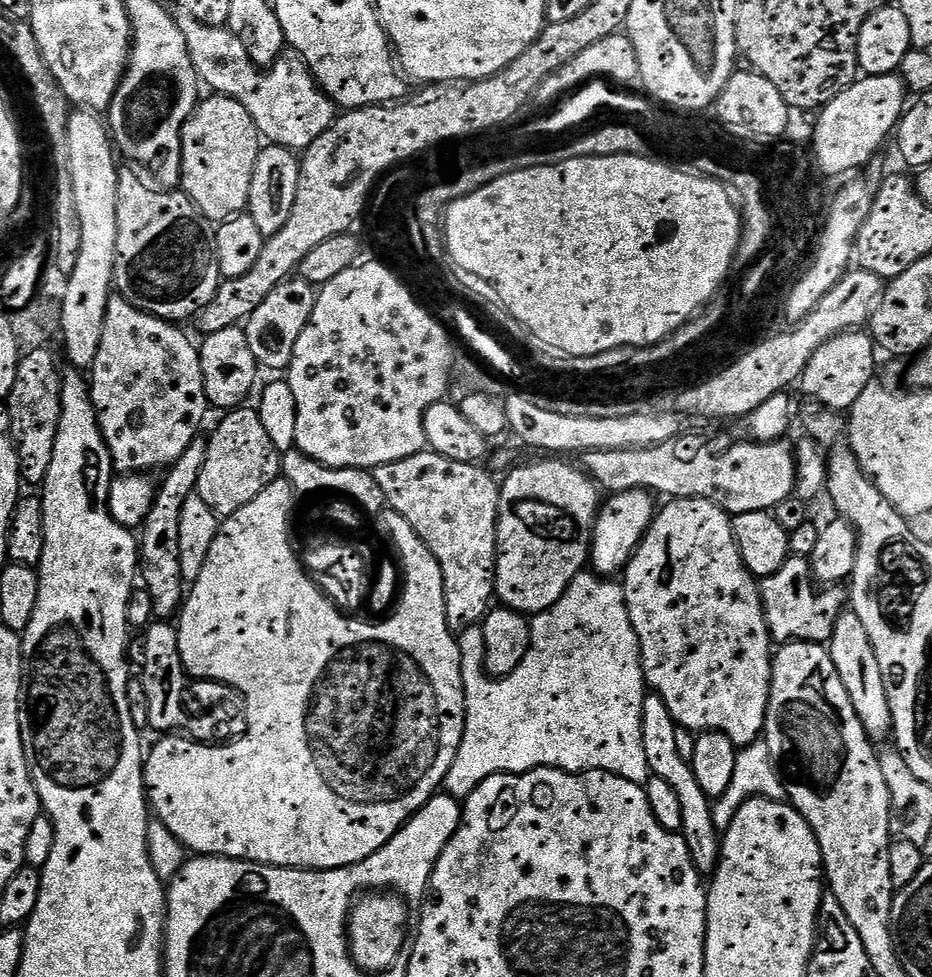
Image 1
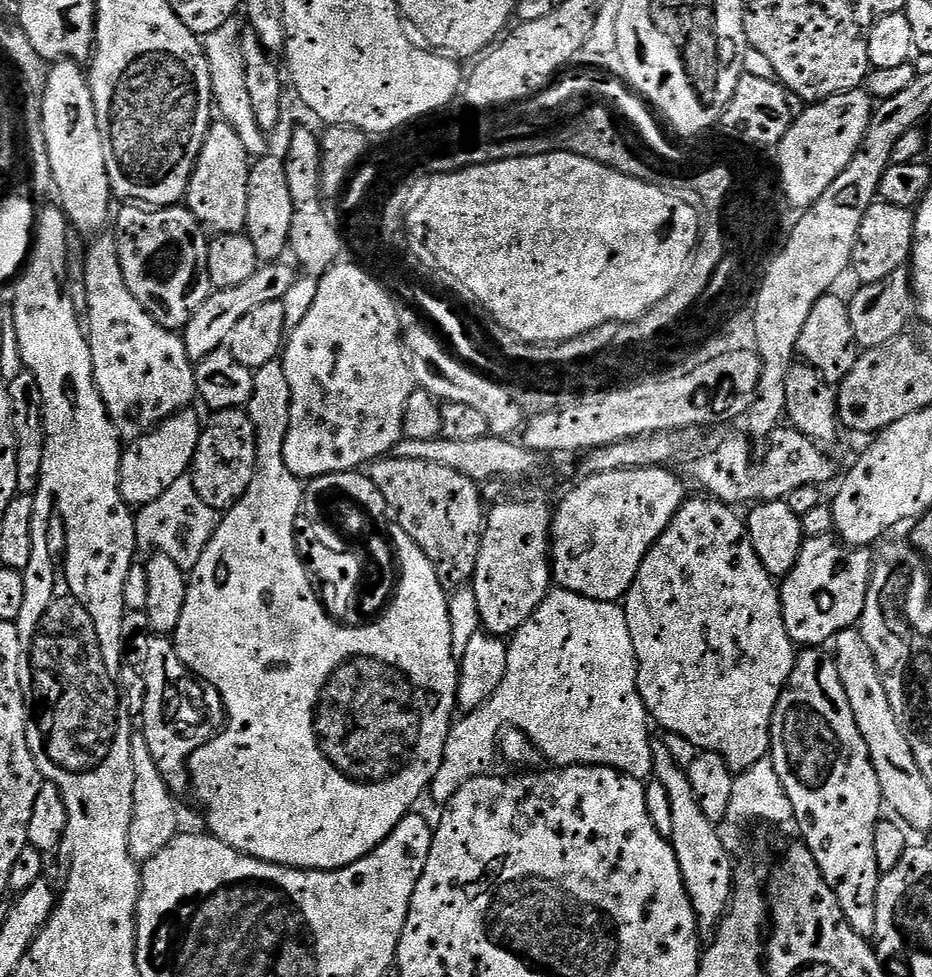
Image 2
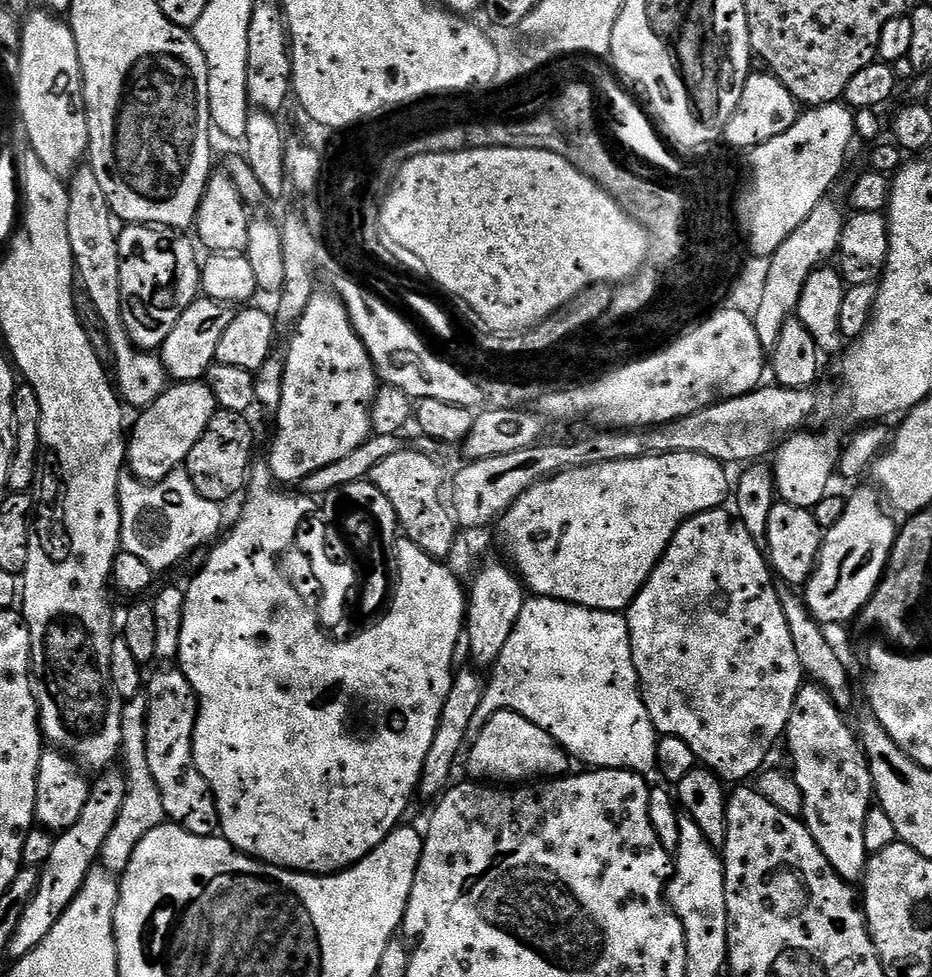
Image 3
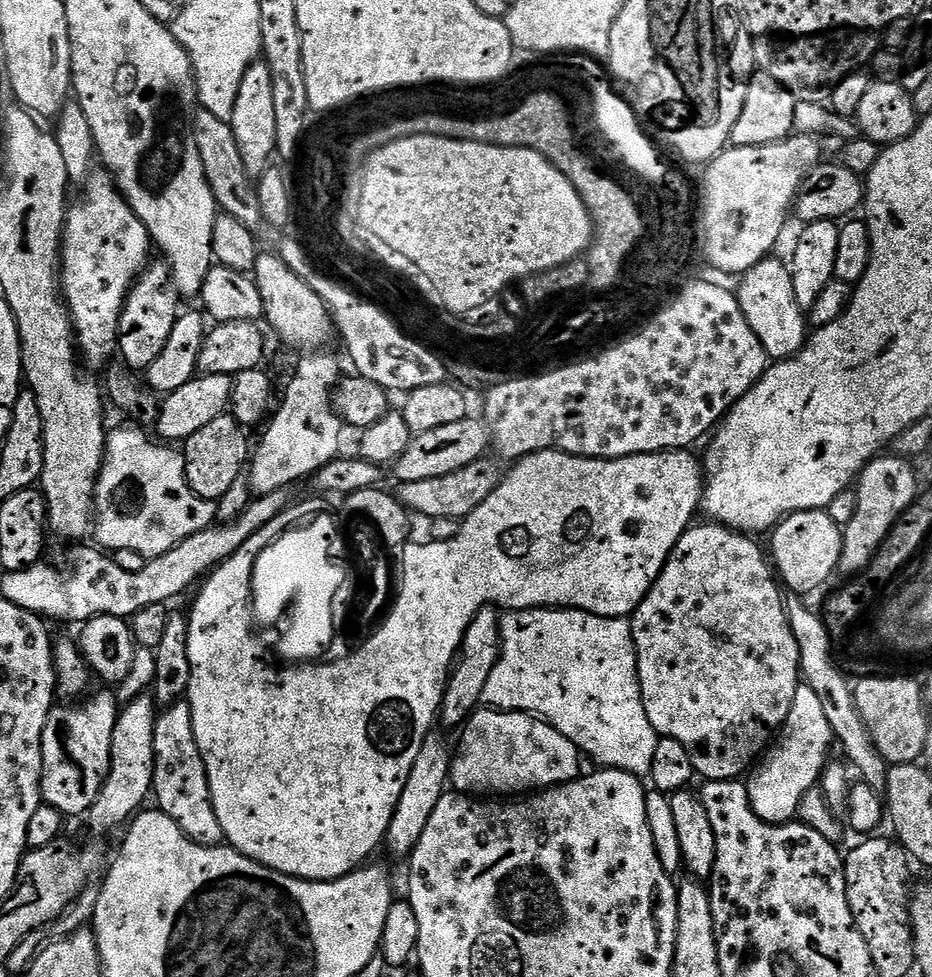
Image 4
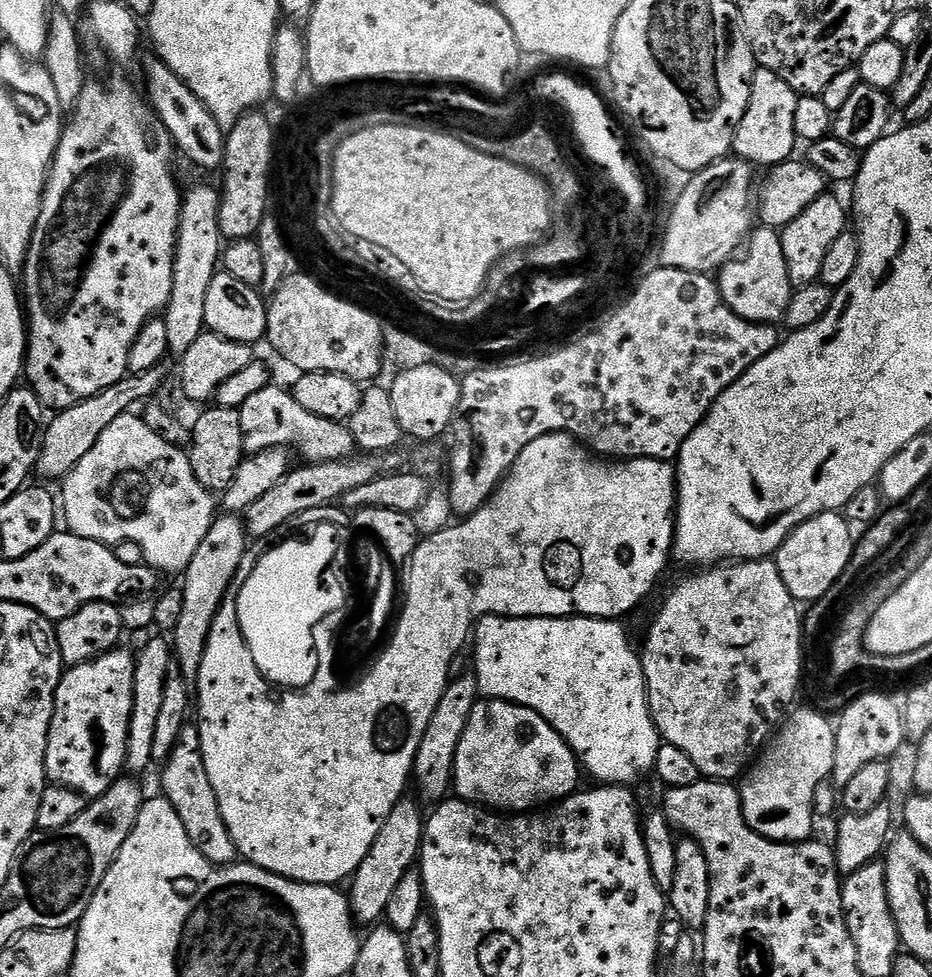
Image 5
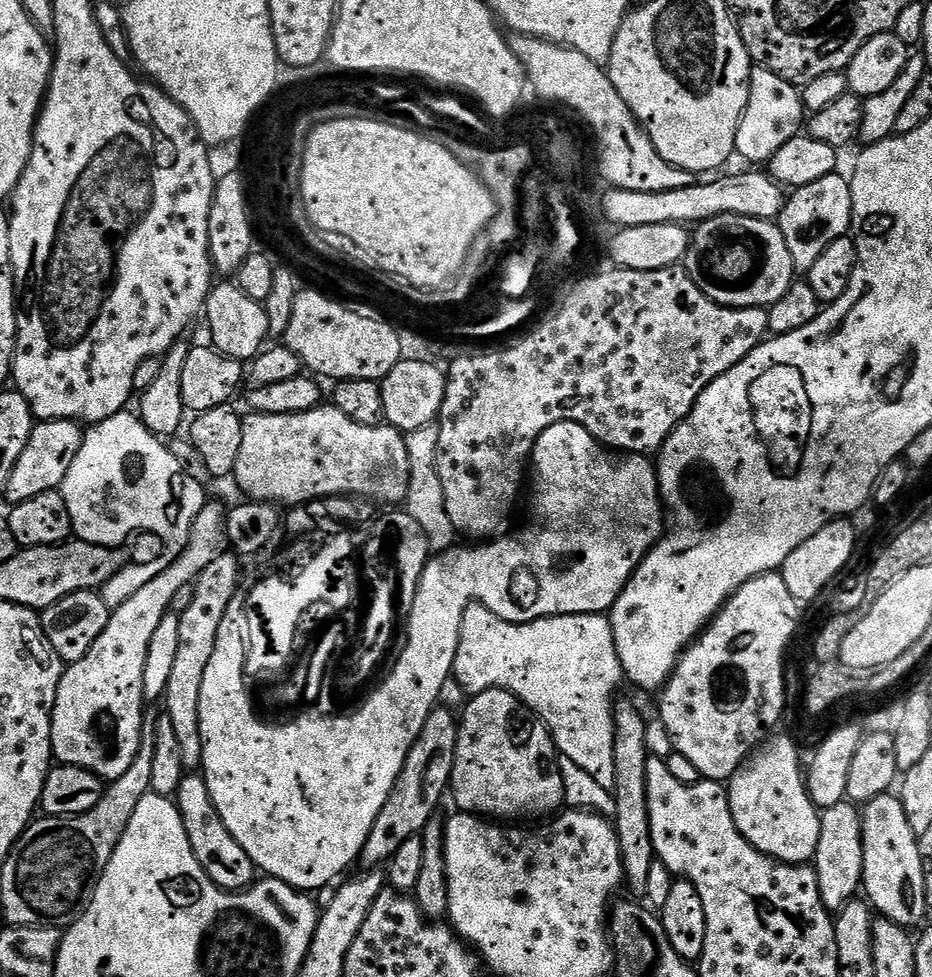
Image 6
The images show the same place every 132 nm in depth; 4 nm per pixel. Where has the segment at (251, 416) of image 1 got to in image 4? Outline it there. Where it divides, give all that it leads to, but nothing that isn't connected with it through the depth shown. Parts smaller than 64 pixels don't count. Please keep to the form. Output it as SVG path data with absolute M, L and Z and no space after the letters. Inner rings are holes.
M225 414L214 418L214 422L202 426L198 434L190 434L190 438L183 441L184 473L194 494L203 500L218 502L234 482L242 479L250 464L250 446L248 450L248 436L244 432L247 432L245 425L237 422L235 416Z

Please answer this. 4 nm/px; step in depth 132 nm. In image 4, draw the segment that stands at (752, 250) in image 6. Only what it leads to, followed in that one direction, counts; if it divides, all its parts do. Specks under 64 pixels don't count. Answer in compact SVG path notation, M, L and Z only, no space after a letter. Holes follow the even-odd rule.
M775 258L758 262L758 266L743 273L738 291L742 314L746 314L746 322L750 322L750 330L758 334L758 342L766 350L769 361L789 360L797 356L810 335L810 325L806 319L805 309L798 306L798 298L794 298L794 282L792 269Z

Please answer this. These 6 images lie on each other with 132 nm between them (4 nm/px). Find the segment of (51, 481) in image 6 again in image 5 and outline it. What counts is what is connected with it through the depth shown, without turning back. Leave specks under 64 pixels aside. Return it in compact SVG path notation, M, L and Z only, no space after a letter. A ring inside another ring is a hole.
M158 367L146 370L146 374L129 374L114 386L99 392L94 398L83 400L81 404L75 404L72 408L57 411L53 415L56 417L53 420L51 417L44 429L44 441L36 463L35 475L45 476L46 479L56 482L63 481L64 477L70 474L70 470L74 470L74 466L78 466L78 462L82 462L82 458L90 454L94 442L102 438L102 430L106 430L106 426L114 422L114 418L131 413L135 404L143 405L155 397L152 395L164 384L164 371L163 367Z

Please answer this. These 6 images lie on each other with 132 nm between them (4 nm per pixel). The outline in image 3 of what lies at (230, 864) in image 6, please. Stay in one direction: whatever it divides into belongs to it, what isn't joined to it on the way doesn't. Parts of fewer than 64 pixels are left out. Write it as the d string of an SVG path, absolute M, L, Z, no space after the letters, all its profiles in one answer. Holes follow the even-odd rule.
M166 670L158 673L149 684L147 681L146 695L146 762L150 762L150 774L154 774L154 782L158 782L165 817L190 834L217 835L220 832L220 815L216 799L206 778L202 778L198 766L192 763L189 755L194 704L188 685L173 670Z

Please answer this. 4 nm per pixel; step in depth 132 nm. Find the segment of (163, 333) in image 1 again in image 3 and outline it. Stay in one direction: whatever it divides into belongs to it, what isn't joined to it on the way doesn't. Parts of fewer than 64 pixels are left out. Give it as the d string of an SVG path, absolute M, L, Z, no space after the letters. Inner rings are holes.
M90 166L77 168L67 181L66 187L68 190L66 230L70 234L72 257L76 259L76 276L89 295L90 302L94 304L99 317L105 322L106 334L109 335L110 346L113 347L110 368L114 373L114 387L121 401L129 409L149 408L170 387L170 377L159 355L137 348L124 325L118 224L113 217L112 207L110 202L106 202L106 194L102 191L102 185L98 183L98 178Z

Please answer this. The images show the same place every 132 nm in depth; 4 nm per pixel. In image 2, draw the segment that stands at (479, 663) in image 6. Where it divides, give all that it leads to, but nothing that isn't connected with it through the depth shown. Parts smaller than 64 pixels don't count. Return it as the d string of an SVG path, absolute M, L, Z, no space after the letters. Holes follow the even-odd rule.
M553 587L538 610L534 610L532 617L511 637L508 653L508 676L492 699L479 711L461 715L453 723L444 761L430 785L430 796L440 806L447 805L466 782L485 775L491 769L488 767L496 758L498 760L498 737L505 726L525 732L542 756L553 760L556 766L614 768L641 782L653 775L654 741L648 733L650 717L638 690L636 651L630 638L626 614L619 603L586 598L562 587Z

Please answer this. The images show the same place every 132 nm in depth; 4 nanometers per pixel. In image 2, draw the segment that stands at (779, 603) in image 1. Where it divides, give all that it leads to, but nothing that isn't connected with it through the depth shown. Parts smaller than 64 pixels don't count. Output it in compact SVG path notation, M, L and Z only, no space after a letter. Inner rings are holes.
M835 535L814 536L805 539L798 562L790 574L783 577L779 585L782 618L793 644L797 646L824 646L824 643L835 641L839 632L853 627L864 613L868 584L872 580L874 556L864 546L849 546Z

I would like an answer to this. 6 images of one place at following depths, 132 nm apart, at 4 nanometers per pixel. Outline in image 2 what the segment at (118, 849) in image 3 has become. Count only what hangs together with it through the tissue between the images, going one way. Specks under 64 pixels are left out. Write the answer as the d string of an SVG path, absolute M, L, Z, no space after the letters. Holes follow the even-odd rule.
M136 738L132 742L132 761L136 774L134 782L134 810L132 811L132 822L130 824L130 854L137 864L143 866L154 854L158 854L175 836L181 835L180 816L176 813L177 797L173 796L166 782L162 782L162 774L150 754L150 746L144 744L143 739Z

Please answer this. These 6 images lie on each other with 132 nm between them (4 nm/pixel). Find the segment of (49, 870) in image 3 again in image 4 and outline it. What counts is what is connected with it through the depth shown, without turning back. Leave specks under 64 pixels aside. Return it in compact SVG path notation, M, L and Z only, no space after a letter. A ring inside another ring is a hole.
M145 694L134 698L131 703L121 707L116 717L114 738L110 742L110 770L104 785L92 807L86 813L86 821L96 832L112 832L116 827L127 825L145 807L144 799L152 796L154 778L154 726L158 715L158 705L151 695Z

